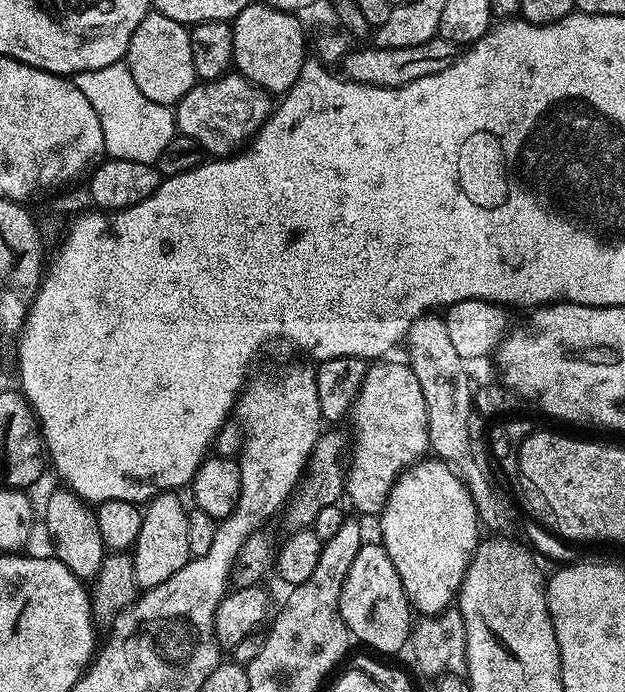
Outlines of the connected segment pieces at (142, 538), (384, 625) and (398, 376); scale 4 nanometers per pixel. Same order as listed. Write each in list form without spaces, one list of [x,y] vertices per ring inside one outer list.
[[[159,492],[143,505],[142,530],[131,549],[132,565],[136,571],[136,582],[141,589],[147,590],[166,582],[166,578],[178,574],[190,559],[188,525],[189,509],[179,500],[176,492]]]
[[[375,543],[360,545],[350,566],[350,574],[346,574],[346,582],[342,582],[342,622],[346,622],[349,633],[355,639],[357,636],[368,647],[365,649],[373,653],[400,652],[403,648],[405,651],[412,634],[414,609],[408,603],[408,595],[402,586],[402,578],[398,578],[398,570],[394,570],[394,562],[390,562],[390,554],[386,554],[383,543]]]
[[[380,358],[375,362],[368,364],[368,372],[364,376],[362,386],[356,395],[356,401],[353,402],[350,411],[350,421],[352,420],[352,438],[350,434],[350,452],[352,448],[352,457],[347,457],[346,471],[344,473],[344,496],[349,500],[358,511],[364,516],[372,516],[372,518],[379,517],[380,513],[384,511],[384,503],[388,501],[388,495],[401,472],[405,468],[411,468],[413,464],[417,463],[429,451],[428,447],[428,419],[426,418],[426,398],[422,398],[422,386],[418,382],[418,378],[414,378],[414,370],[403,359],[392,360],[393,358]]]

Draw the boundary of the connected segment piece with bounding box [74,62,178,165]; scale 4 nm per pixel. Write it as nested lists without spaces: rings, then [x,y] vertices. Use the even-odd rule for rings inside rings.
[[[127,63],[102,66],[102,70],[78,72],[74,83],[89,100],[90,106],[94,106],[98,122],[102,122],[104,152],[111,159],[155,165],[162,150],[166,150],[166,146],[170,146],[170,142],[178,134],[173,109],[167,104],[150,102],[150,98],[146,98],[146,94],[138,90],[134,74],[130,74]]]

